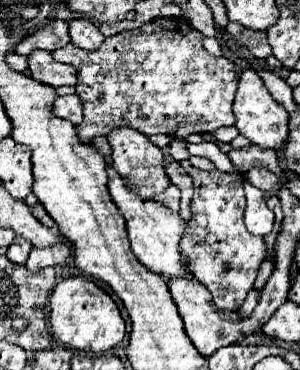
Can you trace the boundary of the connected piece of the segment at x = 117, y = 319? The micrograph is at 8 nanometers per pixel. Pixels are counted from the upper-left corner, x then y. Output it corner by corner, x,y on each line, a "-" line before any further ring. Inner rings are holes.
69,277
59,281
49,297
49,307
51,307
49,321
53,337
69,349
85,353
101,353
115,347
125,337
125,321
119,313
119,307
91,279

